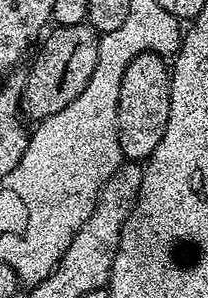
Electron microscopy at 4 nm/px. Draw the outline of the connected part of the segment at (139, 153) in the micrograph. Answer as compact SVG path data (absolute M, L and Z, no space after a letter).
M157 51L140 53L123 71L123 83L117 100L117 134L121 156L126 162L144 163L159 147L163 131L167 131L167 115L171 115L170 66Z

